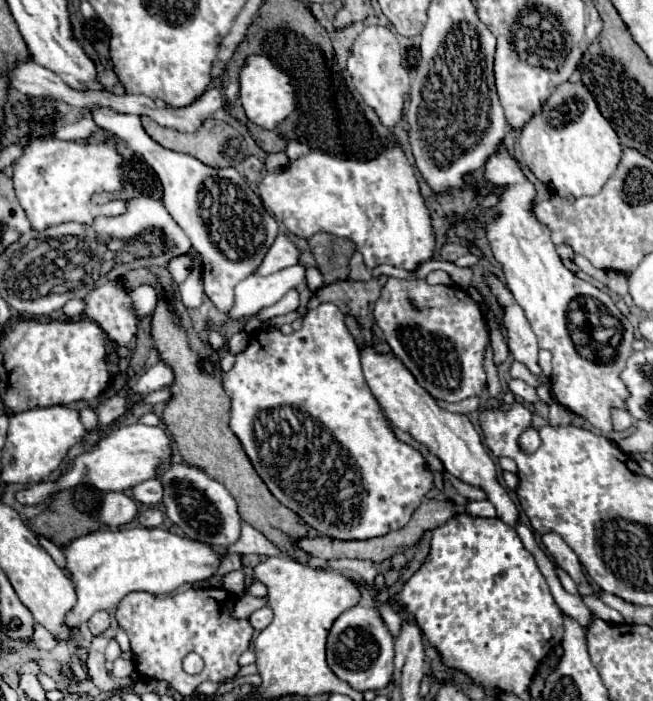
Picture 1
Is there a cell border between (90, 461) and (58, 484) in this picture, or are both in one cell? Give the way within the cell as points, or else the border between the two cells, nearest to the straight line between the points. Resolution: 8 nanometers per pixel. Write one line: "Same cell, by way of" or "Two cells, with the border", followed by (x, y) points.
Same cell, by way of (80, 459), (71, 478)

